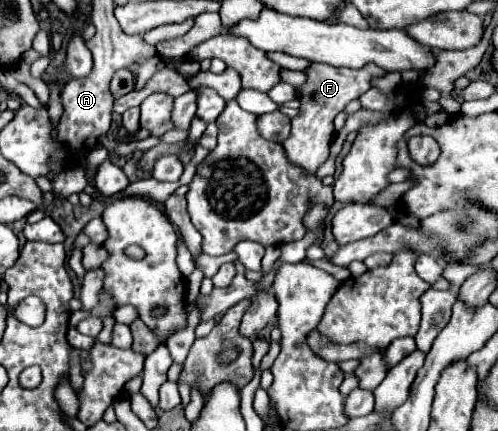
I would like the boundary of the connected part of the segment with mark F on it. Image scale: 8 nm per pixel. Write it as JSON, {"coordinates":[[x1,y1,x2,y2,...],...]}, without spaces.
{"coordinates":[[312,64,312,68,306,70,308,72,308,82,298,86,296,88,296,98,300,100,300,114,292,120,292,132,290,136,282,142,284,150,286,150,286,156,292,164,300,166,306,174,312,174,318,170,320,164,326,162,326,158,330,156,330,142,332,142,332,136,334,136,334,118,340,110,344,110,348,106,350,100,362,96,368,88,370,88,370,80,374,76,382,76,386,72,382,72,380,68,362,68,362,70,342,70,342,68,334,68,334,66,326,66,326,64]]}

